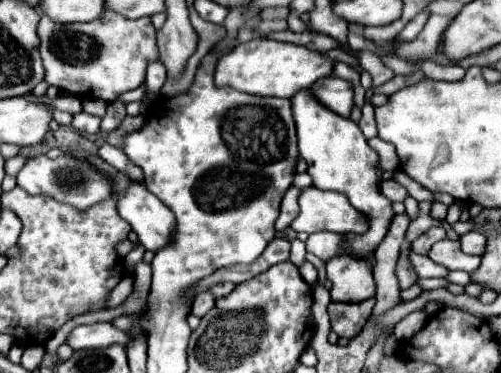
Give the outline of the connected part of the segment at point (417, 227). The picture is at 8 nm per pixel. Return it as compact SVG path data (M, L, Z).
M423 201L419 203L419 217L409 225L407 229L407 243L413 243L419 235L423 235L425 231L433 229L433 227L443 227L446 230L447 237L451 240L458 240L460 238L455 231L451 228L445 220L437 221L429 217L429 209L431 209L431 203L429 201Z

